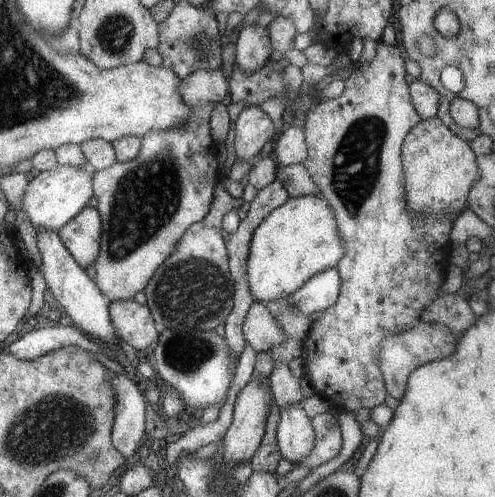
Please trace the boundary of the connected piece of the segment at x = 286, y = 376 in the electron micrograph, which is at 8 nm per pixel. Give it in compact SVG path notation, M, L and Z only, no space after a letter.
M274 360L268 380L273 402L280 409L285 409L288 405L294 405L303 400L299 379L294 378L287 362Z

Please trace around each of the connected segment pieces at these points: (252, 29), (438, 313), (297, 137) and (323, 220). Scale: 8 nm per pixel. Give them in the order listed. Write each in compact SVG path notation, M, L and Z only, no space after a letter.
M257 23L244 27L235 42L234 64L246 73L258 69L272 51L267 26Z
M455 292L435 297L421 313L420 320L424 323L441 323L455 334L460 334L476 321L476 316L469 309L465 297Z
M293 126L285 128L273 145L279 165L299 164L306 157L304 132L300 128Z
M303 195L297 198L289 197L282 205L274 208L261 220L252 232L245 263L245 280L255 303L263 304L275 299L285 299L310 276L337 264L344 253L342 247L344 241L336 227L334 214L325 198Z

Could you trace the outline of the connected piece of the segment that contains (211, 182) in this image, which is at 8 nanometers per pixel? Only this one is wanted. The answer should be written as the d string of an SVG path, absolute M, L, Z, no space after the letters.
M221 68L197 69L184 79L179 79L176 91L188 108L186 121L170 129L147 131L140 139L137 156L130 161L116 161L93 173L92 194L97 199L100 214L100 247L94 260L95 284L112 303L131 299L145 288L153 271L173 252L185 229L201 220L207 213L213 198L213 187L219 180L217 167L217 144L209 135L209 114L217 102L228 94L228 82L221 75Z

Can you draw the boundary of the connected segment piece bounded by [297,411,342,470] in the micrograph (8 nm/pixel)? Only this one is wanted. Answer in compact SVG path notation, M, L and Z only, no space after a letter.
M325 411L310 419L314 430L313 448L297 464L311 470L331 460L339 452L342 436L337 419L331 413Z

